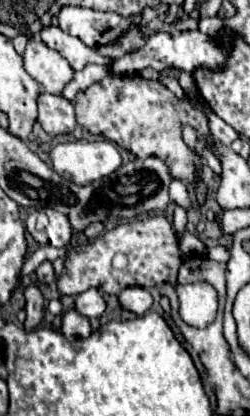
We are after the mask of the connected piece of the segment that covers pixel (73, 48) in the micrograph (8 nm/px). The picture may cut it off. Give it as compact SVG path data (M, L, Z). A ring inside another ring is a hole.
M57 26L43 28L39 36L41 36L41 40L43 40L49 48L57 50L57 52L71 64L73 70L83 70L89 62L95 62L95 64L107 64L107 66L111 64L107 58L99 56L93 48L85 46L79 38L69 36L67 32L63 32L63 30L57 28Z

